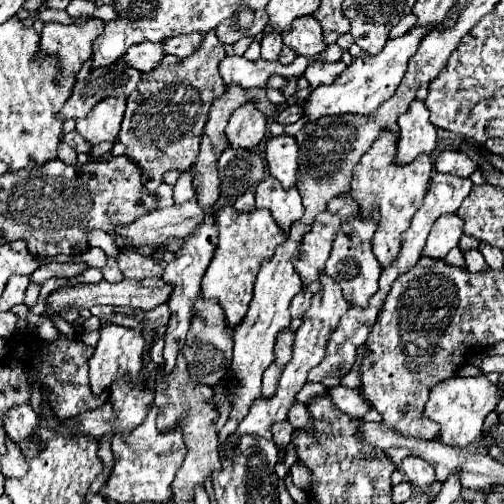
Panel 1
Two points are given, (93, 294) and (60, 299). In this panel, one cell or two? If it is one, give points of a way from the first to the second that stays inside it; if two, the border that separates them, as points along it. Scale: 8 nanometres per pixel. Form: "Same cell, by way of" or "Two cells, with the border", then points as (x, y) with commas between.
Same cell, by way of (76, 295)

